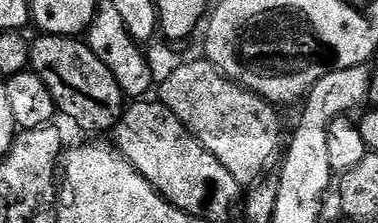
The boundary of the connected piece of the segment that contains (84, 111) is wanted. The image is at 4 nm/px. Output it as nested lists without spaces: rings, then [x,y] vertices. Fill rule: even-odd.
[[[41,34],[39,38],[37,43],[31,44],[30,67],[36,75],[42,78],[43,84],[50,90],[61,116],[64,115],[80,130],[88,133],[111,132],[123,115],[123,109],[126,105],[126,97],[121,93],[121,87],[114,80],[114,75],[88,48],[87,42],[81,41],[79,38],[45,34]]]

